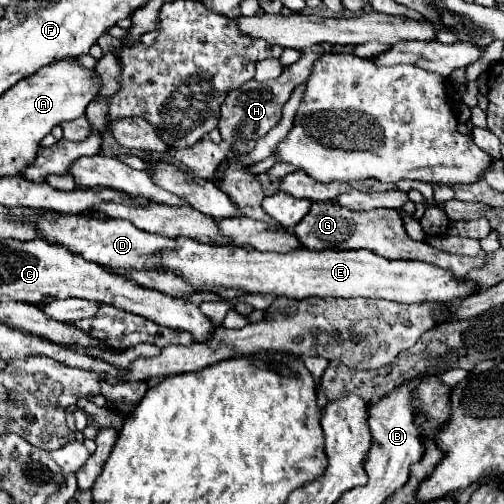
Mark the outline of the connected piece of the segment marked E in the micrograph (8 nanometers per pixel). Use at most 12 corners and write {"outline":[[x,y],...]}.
{"outline":[[176,239],[198,291],[450,303],[476,285],[360,251],[262,253]]}

